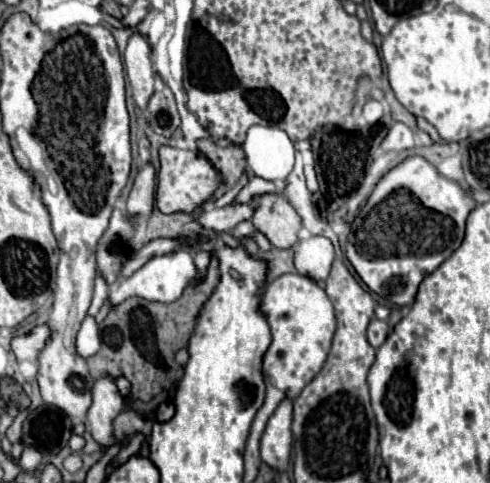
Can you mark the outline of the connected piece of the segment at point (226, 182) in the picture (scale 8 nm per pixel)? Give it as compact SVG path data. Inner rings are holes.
M199 139L197 141L197 151L201 151L211 163L213 167L219 171L219 177L221 177L221 185L219 189L215 191L215 195L205 203L207 207L211 207L211 203L215 199L219 199L225 191L229 191L237 179L243 175L245 171L245 153L239 145L217 145L213 139Z

